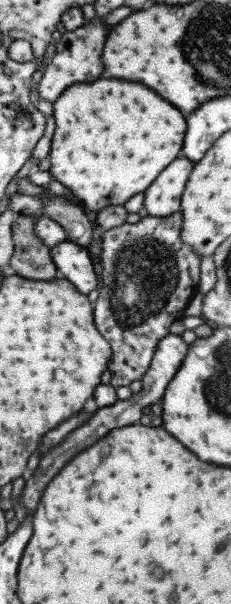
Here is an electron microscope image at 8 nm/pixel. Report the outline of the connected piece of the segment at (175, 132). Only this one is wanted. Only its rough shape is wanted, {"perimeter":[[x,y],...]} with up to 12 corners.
{"perimeter":[[139,83],[69,85],[48,172],[92,212],[177,157],[185,121]]}

